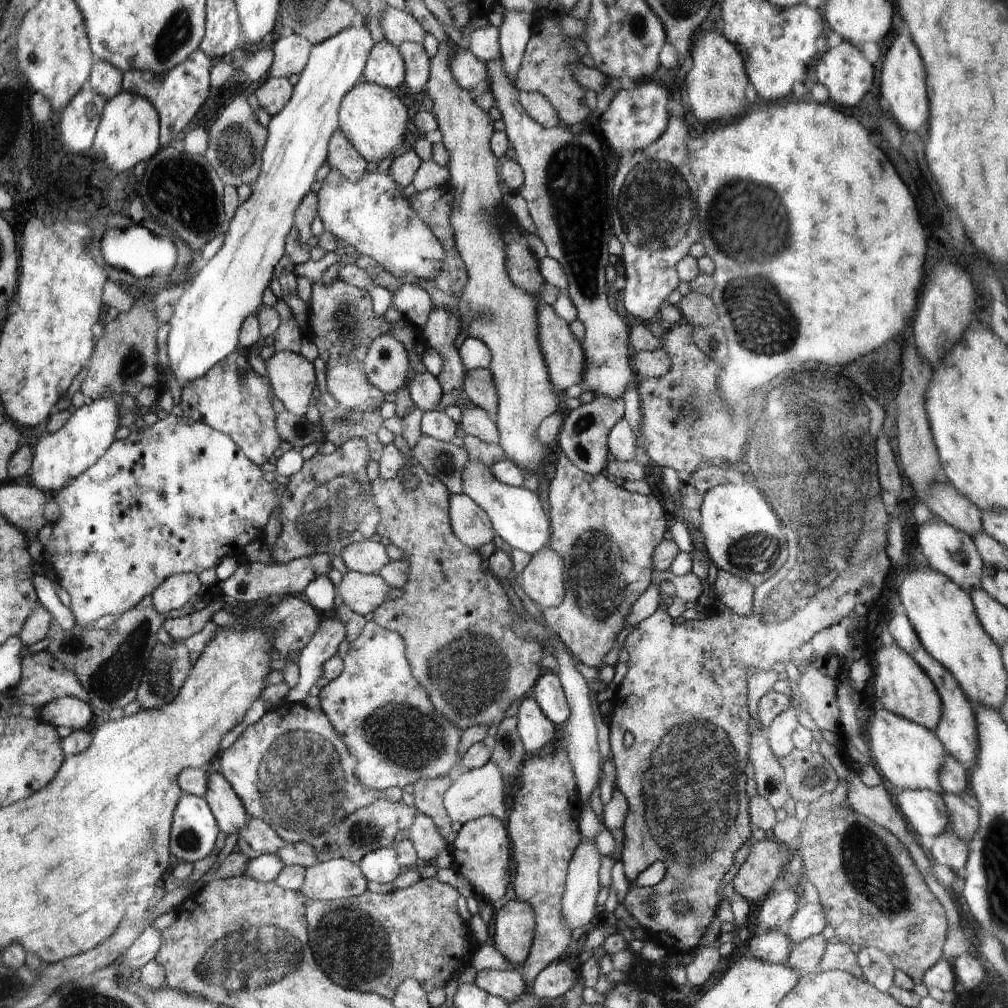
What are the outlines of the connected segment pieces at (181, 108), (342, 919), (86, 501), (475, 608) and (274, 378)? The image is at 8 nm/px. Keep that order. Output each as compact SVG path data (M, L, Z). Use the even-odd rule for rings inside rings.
M198 48L183 63L162 75L156 75L150 71L123 72L123 90L136 92L146 97L158 113L160 149L168 146L168 142L176 138L178 133L184 132L184 128L188 127L202 104L206 102L206 98L210 96L211 68L212 60Z
M434 877L421 878L410 888L393 889L384 894L366 889L361 895L349 899L308 899L305 902L305 917L314 960L334 984L363 993L376 993L389 1001L397 986L408 977L416 979L426 992L443 988L454 973L464 972L470 966L478 946L469 924L456 910L460 892Z
M168 414L166 418L158 419L152 426L141 426L138 430L132 430L126 439L116 439L98 463L87 468L82 475L53 494L58 502L60 515L58 520L51 524L49 543L44 548L45 562L53 569L55 579L70 595L72 604L70 608L77 624L85 629L92 628L91 624L101 616L120 616L130 608L134 608L142 598L151 595L169 576L182 573L199 575L202 571L216 568L224 556L234 556L236 551L243 551L246 544L262 539L264 528L270 522L270 518L276 514L279 516L279 500L275 490L276 484L264 479L260 466L254 464L228 435L200 421Z
M413 462L401 469L396 478L373 479L371 487L381 514L377 533L392 540L394 546L404 551L402 559L409 562L409 579L403 588L406 592L401 598L384 601L373 612L373 621L403 638L414 678L428 692L434 708L449 723L462 730L477 724L494 729L513 700L524 697L542 675L543 670L538 666L544 656L541 644L515 633L514 608L501 582L488 569L482 571L484 559L479 549L470 548L454 534L449 517L452 494L443 482L430 476L422 465ZM404 472L418 478L415 487L404 488L400 484Z
M276 351L273 356L265 362L267 368L266 380L269 381L271 391L284 404L285 409L292 414L302 416L313 404L316 393L316 375L314 365L300 353L290 351Z

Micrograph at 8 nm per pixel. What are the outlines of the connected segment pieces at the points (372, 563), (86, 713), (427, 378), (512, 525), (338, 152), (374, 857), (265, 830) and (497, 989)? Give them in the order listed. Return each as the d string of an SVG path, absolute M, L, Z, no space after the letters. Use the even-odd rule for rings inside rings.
M374 539L350 543L339 555L348 570L367 575L378 575L380 569L390 562L386 547Z
M76 697L54 699L43 708L43 719L50 724L66 726L72 730L86 729L92 720L92 710L87 701Z
M428 371L416 373L407 389L415 406L424 413L438 410L444 392L437 377L432 376Z
M469 461L462 473L462 480L463 494L468 495L488 513L493 531L508 544L508 547L523 550L533 556L538 549L549 544L550 521L540 505L537 491L500 482L492 476L491 468L480 461Z
M338 129L330 137L327 161L331 168L341 172L349 181L355 183L367 171L367 160L348 142L343 132Z
M392 847L369 852L359 860L358 864L368 882L392 884L393 880L401 873L401 864Z
M254 817L249 818L238 834L238 846L249 859L266 853L276 855L282 847L288 844L269 824Z
M481 970L478 971L475 985L489 995L503 998L507 1003L519 1000L529 992L519 970Z

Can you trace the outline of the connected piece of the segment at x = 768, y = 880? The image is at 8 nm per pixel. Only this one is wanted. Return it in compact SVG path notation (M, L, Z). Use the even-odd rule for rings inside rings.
M750 839L752 845L750 847L747 859L741 864L738 873L733 878L734 890L739 895L742 895L747 901L760 902L764 900L770 892L773 892L772 885L774 880L780 876L780 872L786 869L778 843L774 840L764 839L757 841Z

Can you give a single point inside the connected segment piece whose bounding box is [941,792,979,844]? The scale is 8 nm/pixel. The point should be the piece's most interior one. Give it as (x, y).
(964, 820)

